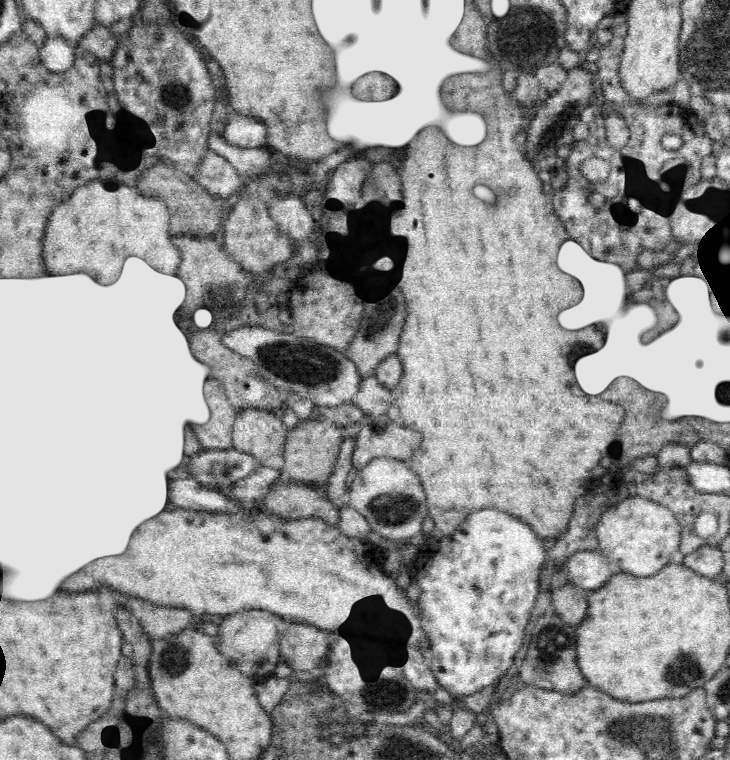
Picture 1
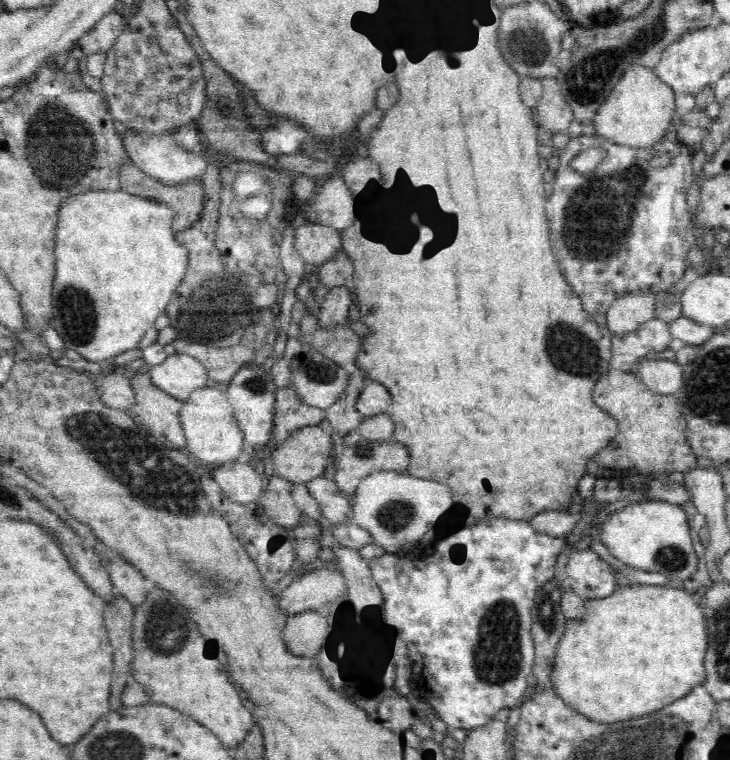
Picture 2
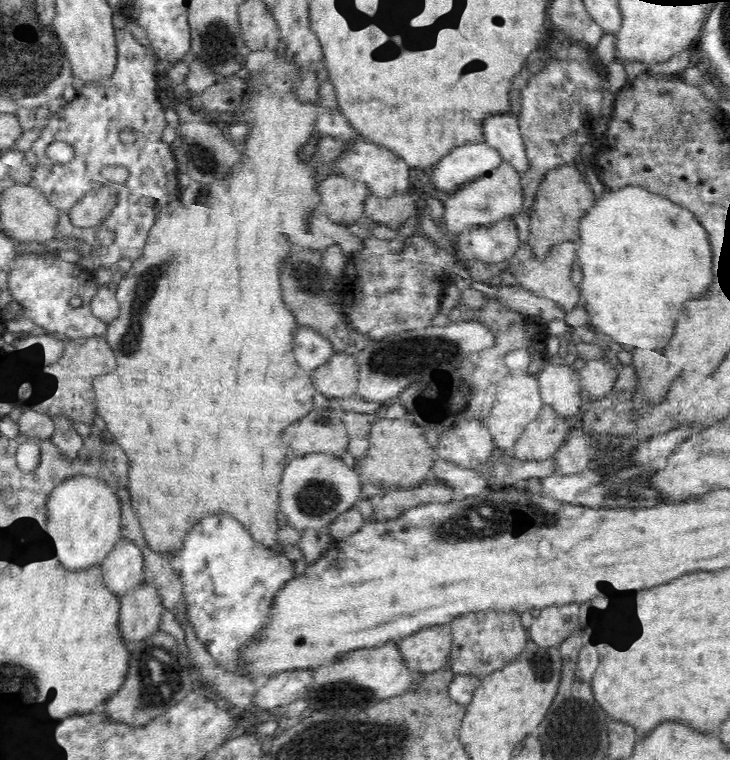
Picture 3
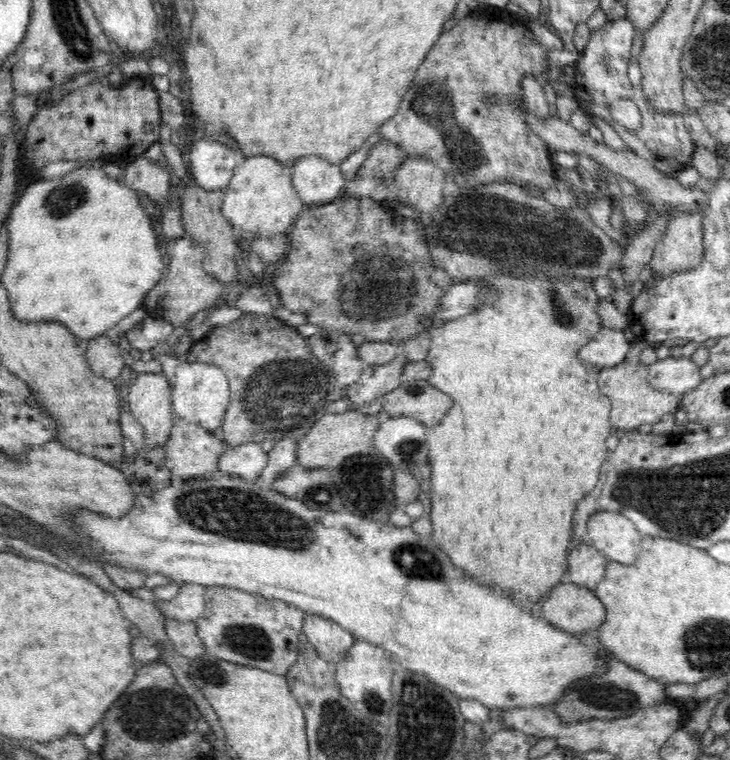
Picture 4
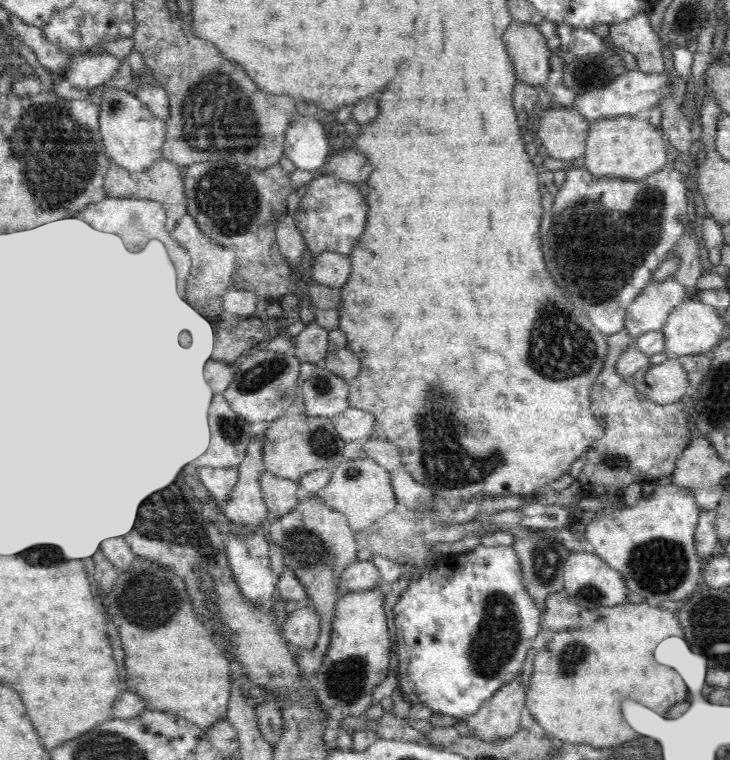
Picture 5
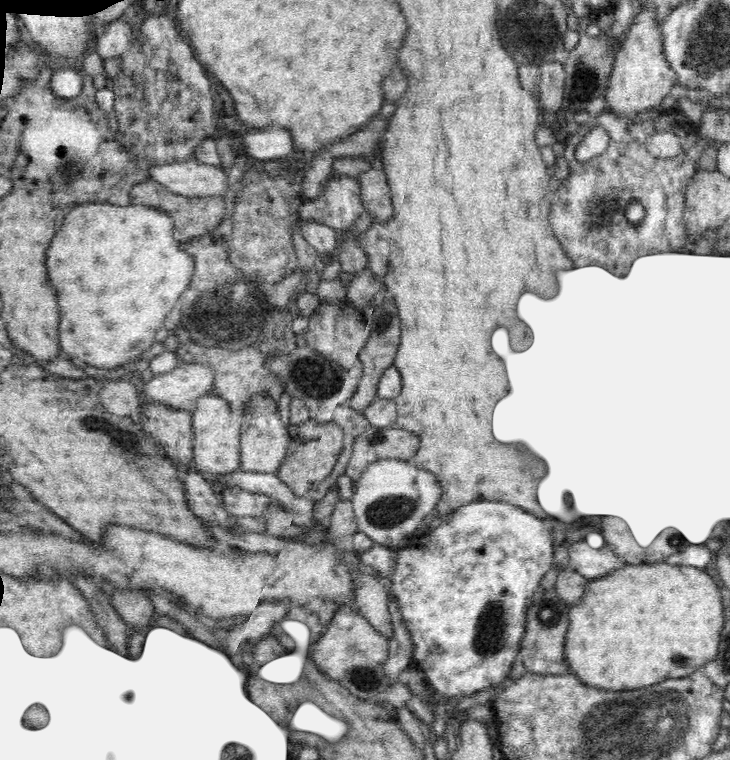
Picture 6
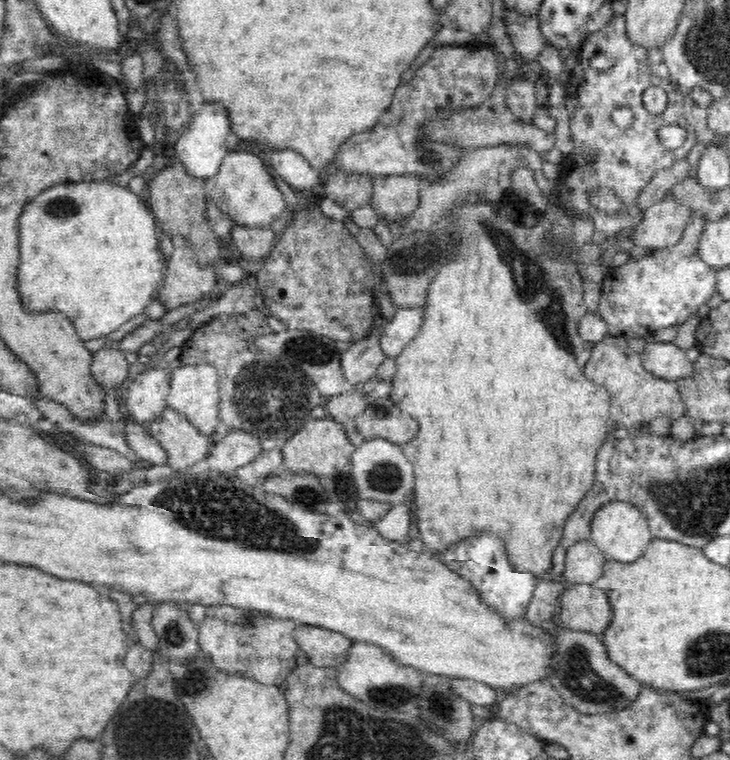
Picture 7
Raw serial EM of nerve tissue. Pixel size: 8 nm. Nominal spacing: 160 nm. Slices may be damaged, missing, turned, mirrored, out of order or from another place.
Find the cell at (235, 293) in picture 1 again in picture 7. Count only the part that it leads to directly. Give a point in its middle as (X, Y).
(185, 282)

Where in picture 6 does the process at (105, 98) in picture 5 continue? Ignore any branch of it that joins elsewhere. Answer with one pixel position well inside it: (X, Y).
(194, 180)

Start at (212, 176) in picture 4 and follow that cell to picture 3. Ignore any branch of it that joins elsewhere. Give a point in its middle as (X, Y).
(502, 134)

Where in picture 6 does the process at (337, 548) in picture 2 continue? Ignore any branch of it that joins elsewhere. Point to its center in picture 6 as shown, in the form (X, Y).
(371, 598)

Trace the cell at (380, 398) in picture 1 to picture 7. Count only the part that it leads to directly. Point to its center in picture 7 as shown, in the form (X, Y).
(360, 363)

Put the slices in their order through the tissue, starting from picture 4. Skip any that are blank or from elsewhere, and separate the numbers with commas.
4, 7, 3, 1, 6, 2, 5

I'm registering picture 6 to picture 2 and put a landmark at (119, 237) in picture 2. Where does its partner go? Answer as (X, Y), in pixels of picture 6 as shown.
(120, 252)

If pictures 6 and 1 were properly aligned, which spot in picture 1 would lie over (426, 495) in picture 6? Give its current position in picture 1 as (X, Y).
(428, 502)

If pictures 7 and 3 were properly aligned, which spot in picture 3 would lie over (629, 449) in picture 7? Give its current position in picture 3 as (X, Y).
(77, 428)

